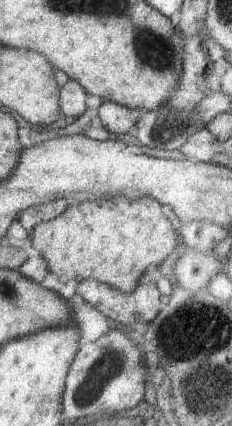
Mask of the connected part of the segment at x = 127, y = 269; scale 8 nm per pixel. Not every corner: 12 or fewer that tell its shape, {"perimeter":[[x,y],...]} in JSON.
{"perimeter":[[72,202],[31,240],[60,282],[135,293],[177,247],[163,204]]}

